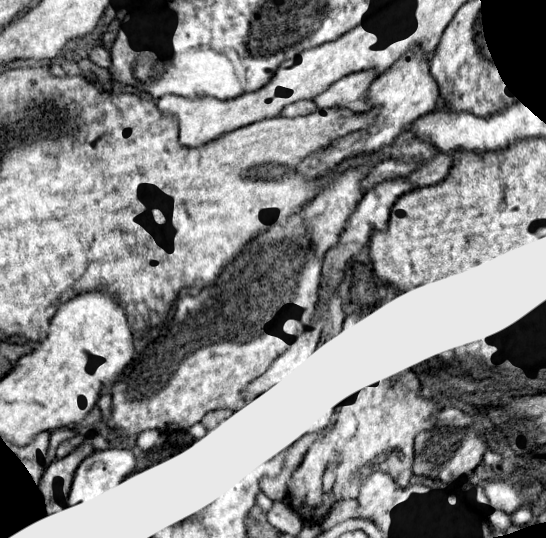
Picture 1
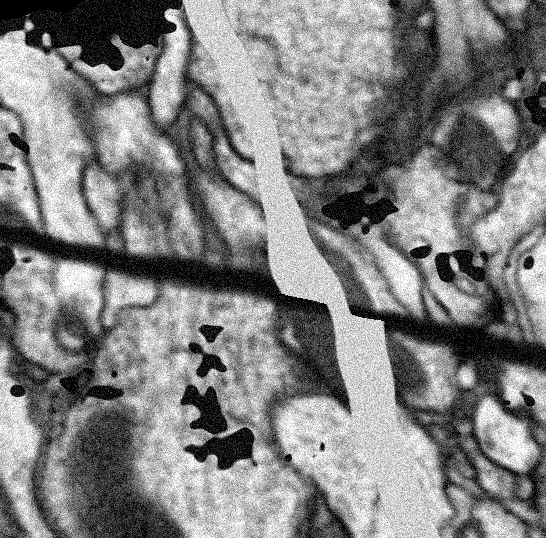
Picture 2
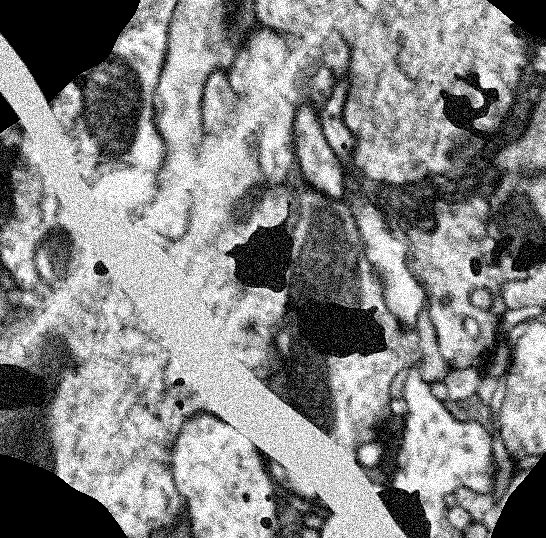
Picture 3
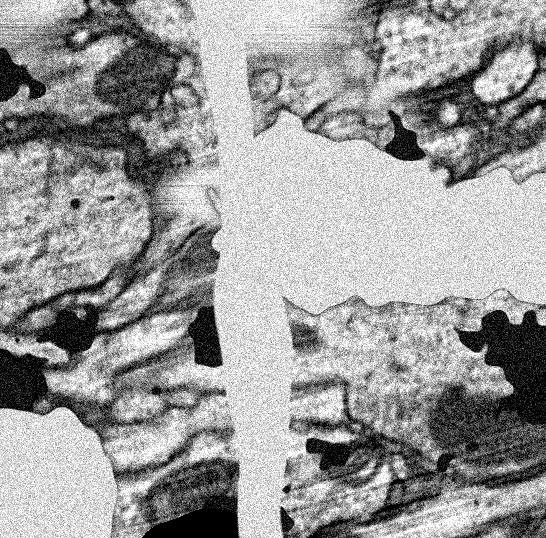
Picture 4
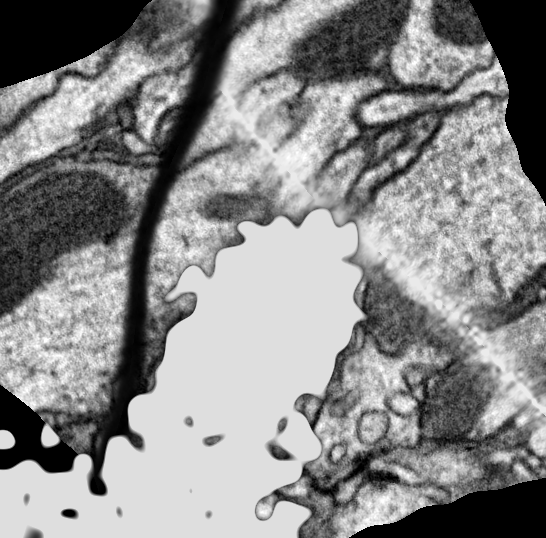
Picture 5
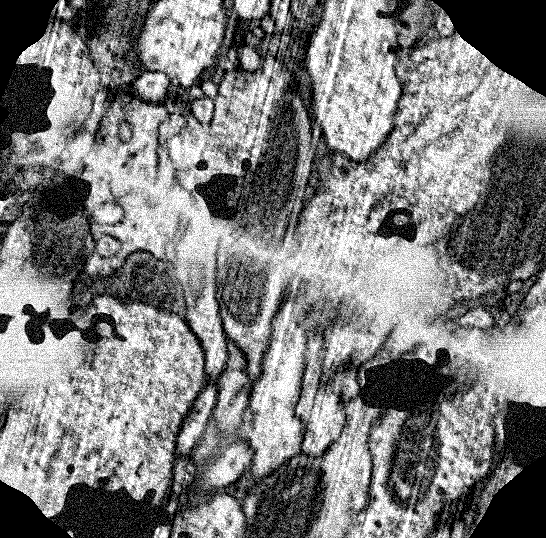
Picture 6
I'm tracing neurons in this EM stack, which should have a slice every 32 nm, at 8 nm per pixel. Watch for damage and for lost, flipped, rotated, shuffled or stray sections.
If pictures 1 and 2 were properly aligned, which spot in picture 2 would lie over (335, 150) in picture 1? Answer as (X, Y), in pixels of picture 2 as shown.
(176, 212)

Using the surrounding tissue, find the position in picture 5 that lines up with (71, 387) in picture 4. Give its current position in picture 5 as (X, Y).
(354, 83)

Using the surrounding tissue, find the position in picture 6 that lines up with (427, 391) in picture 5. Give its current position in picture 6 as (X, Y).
(89, 236)

